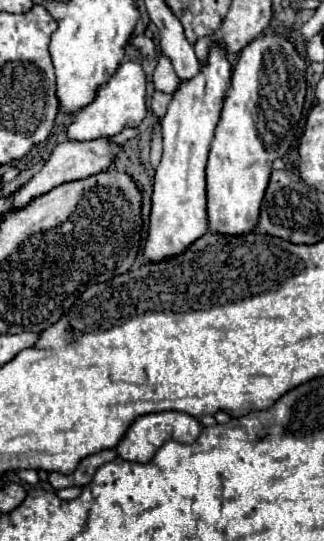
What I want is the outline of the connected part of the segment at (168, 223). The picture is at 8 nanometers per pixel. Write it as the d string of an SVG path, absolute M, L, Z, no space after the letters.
M213 44L205 64L197 76L179 80L179 88L173 92L173 100L161 120L163 128L163 156L155 172L151 226L145 244L145 256L149 262L161 262L169 256L181 254L201 238L207 230L207 198L205 198L205 164L215 126L219 122L227 82L231 80L227 50Z

